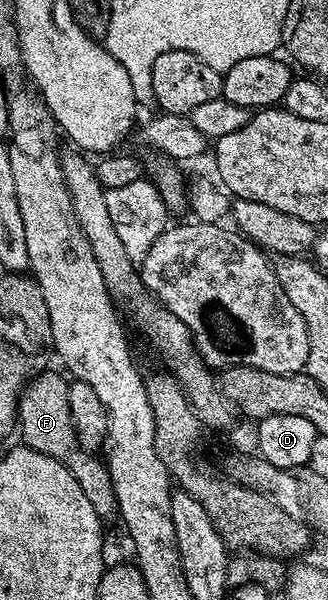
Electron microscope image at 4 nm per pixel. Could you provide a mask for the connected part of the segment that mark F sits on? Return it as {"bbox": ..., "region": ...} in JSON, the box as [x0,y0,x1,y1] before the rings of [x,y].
{"bbox":[17,371,118,518],"region":[[[53,371],[39,373],[23,389],[22,397],[18,400],[17,436],[22,436],[21,444],[56,459],[64,468],[69,469],[76,483],[80,483],[80,491],[88,495],[88,503],[92,503],[92,511],[96,511],[98,517],[113,518],[118,504],[110,472],[107,471],[105,460],[101,456],[87,453],[78,442],[72,411],[68,407],[68,381],[61,372],[59,373]]]}

